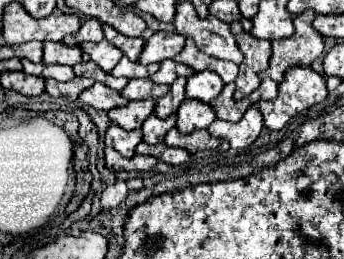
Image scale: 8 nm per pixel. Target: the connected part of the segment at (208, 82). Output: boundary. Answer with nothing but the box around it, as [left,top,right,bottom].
[186,71,224,103]

